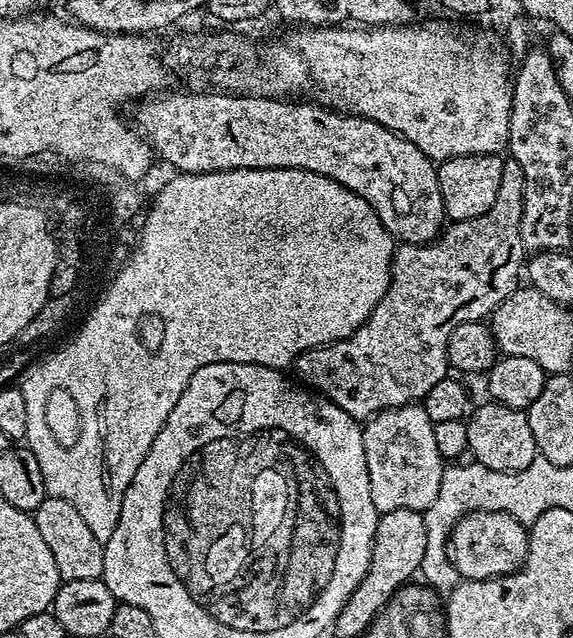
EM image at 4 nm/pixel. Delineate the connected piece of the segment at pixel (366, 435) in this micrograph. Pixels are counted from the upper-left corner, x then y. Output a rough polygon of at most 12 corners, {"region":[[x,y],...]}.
{"region":[[423,403],[363,425],[377,513],[425,512],[446,462]]}

